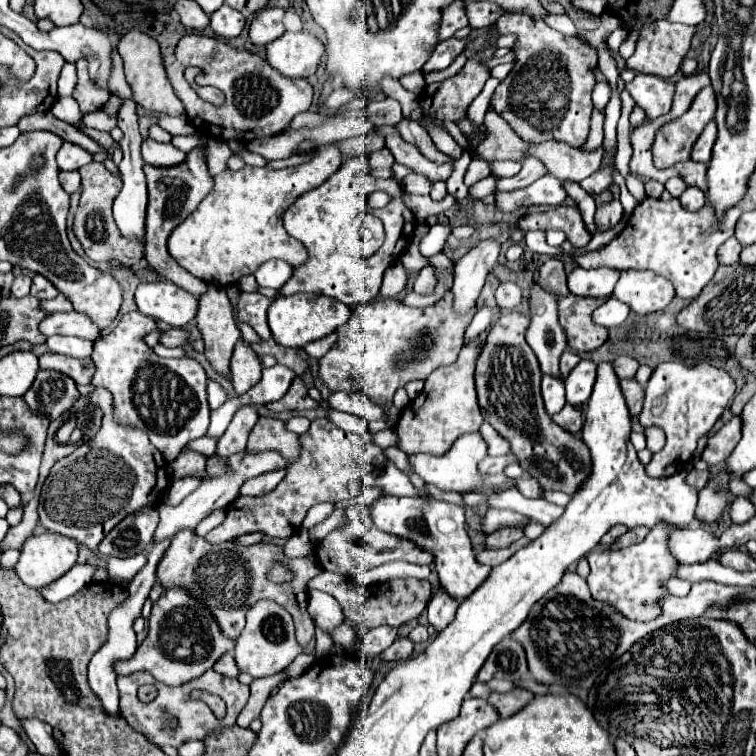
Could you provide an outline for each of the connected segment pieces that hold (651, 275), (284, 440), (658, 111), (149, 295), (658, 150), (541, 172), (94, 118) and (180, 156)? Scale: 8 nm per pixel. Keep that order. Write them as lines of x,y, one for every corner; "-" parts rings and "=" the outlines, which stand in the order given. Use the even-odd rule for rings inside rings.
622,271
614,297
630,305
634,313
648,315
664,309
674,299
674,287
654,271
=
260,417
250,431
246,451
264,453
278,451
286,465
292,465
300,457
300,435
286,429
286,423
274,417
=
636,75
630,83
626,83
626,91
646,111
644,123
658,119
672,109
674,85
656,75
=
142,281
136,289
136,305
142,315
172,327
184,327
196,317
198,299
174,283
=
706,87
696,95
690,109
682,117
662,125
656,131
652,143
656,169
668,169
674,163
688,161
692,145
700,137
704,125
708,125
708,121
714,119
714,113
716,113
716,95
712,87
=
526,157
522,163
522,171
510,179
498,179
496,191
514,191
532,185
536,179
548,175
546,165
538,157
=
98,109
98,111
92,111
92,113
82,113
80,123
102,129
102,131
112,131
117,126
117,117
108,117
102,109
=
146,137
142,141
142,159
154,167
168,167
168,165
178,165
180,161
184,161
186,153
178,151
172,143
158,143

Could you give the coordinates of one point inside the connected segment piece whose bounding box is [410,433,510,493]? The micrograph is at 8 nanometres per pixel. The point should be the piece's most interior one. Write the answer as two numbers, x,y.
456,471

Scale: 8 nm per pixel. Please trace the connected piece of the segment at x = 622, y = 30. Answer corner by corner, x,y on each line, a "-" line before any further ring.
622,25
614,30
607,39
607,43
610,49
618,50
626,39
628,33
628,29
626,29
626,27
622,27

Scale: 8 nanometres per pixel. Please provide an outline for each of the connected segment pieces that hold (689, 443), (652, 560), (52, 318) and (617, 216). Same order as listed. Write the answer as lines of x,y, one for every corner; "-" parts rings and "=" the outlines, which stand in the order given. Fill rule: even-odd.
683,361
660,363
646,385
644,409
638,419
644,427
664,429
666,445
660,453
654,453
646,473
650,477
666,477
668,473
680,471
682,463
686,465
690,461
696,441
714,427
734,393
736,385
732,377
708,361
700,361
698,365
687,365
=
660,521
660,525
656,525
648,533
648,537
638,545
620,551
612,551
612,549
592,551
588,555
588,561
592,561
592,571
588,575
588,587
592,597
596,601
604,601
616,607
630,621
652,621
652,617
660,617
662,613
660,601
668,597
664,585
672,577
676,577
680,567
678,559
668,551
668,537
676,529
680,527
=
76,311
52,313
52,315
44,317
38,327
40,327
40,333
46,337
50,337
50,335
76,335
76,337
94,341
100,335
98,329
92,325
92,321
88,321
88,317
82,317
=
612,199
606,205
598,205
596,223
598,223
600,231
614,229
620,223
620,219
622,219
622,205
618,199

